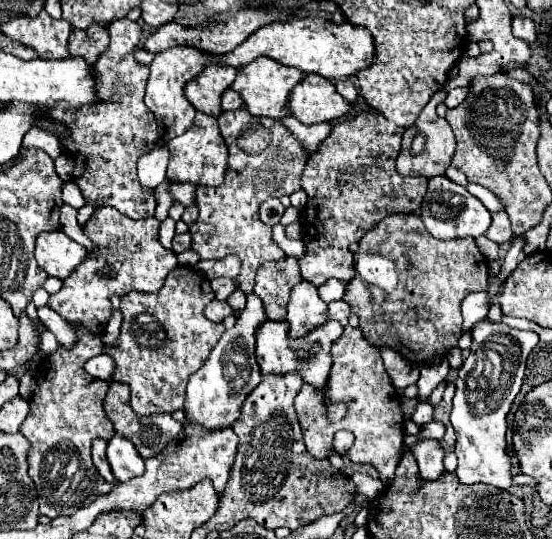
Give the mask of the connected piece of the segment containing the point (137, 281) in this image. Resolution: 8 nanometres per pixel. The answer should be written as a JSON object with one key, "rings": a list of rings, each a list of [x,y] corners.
{"rings":[[[100,207],[98,211],[94,211],[94,215],[84,225],[84,233],[98,245],[98,251],[92,251],[86,257],[86,263],[82,263],[82,267],[78,267],[78,271],[74,271],[74,275],[70,275],[70,279],[64,279],[62,289],[58,293],[50,295],[48,307],[54,309],[64,319],[86,327],[90,333],[102,335],[104,329],[106,329],[108,317],[110,317],[110,309],[112,309],[112,305],[110,305],[112,293],[126,295],[130,291],[150,291],[150,293],[158,291],[158,287],[162,287],[166,275],[178,265],[172,251],[168,251],[160,245],[158,227],[160,227],[160,221],[154,219],[154,217],[132,221],[132,219],[126,219],[126,215],[122,215],[114,207]]]}

